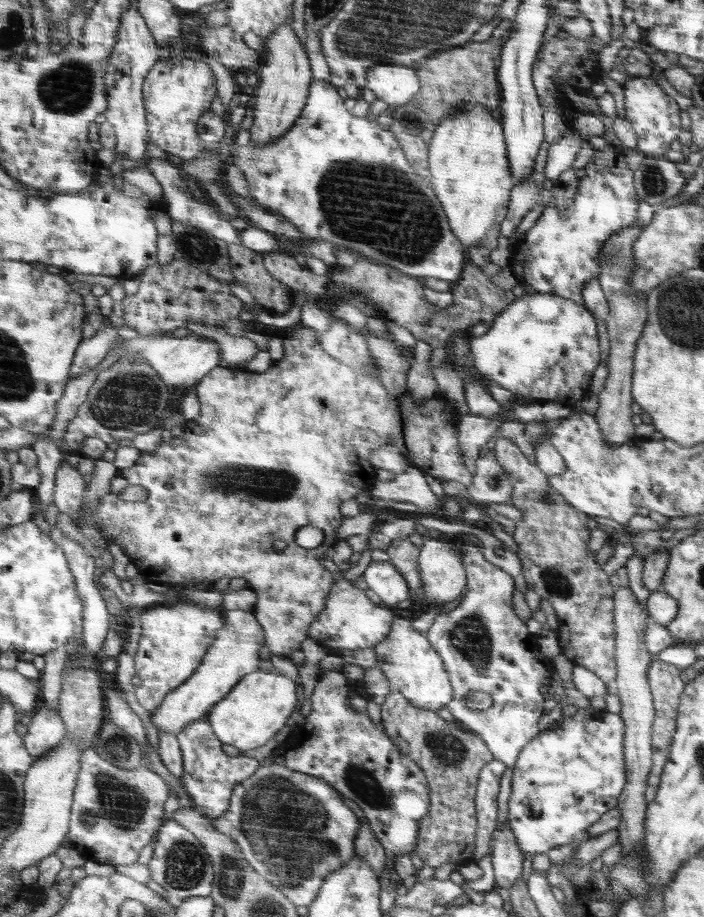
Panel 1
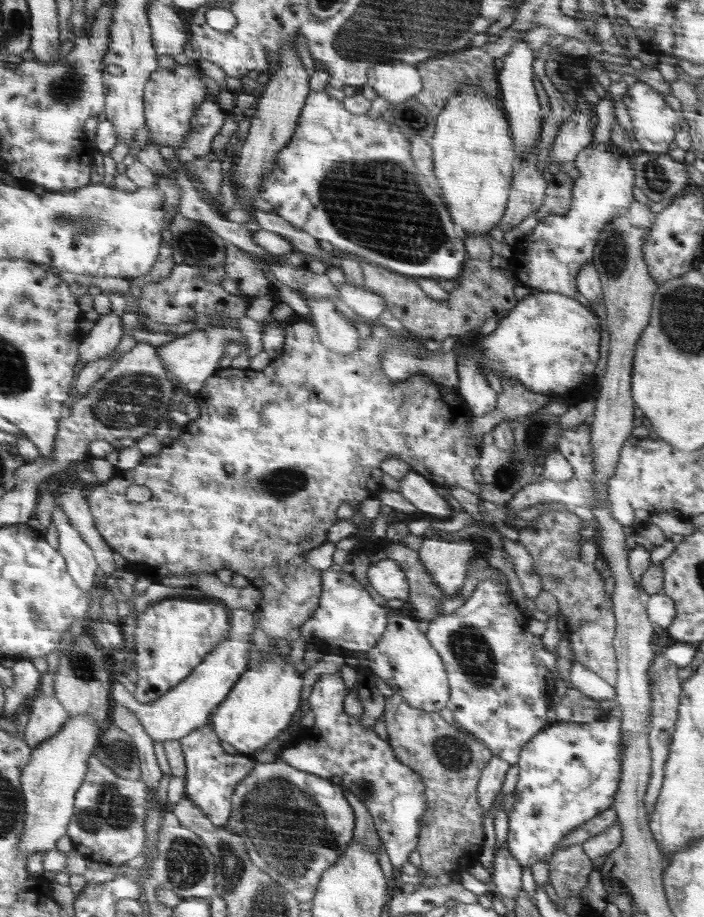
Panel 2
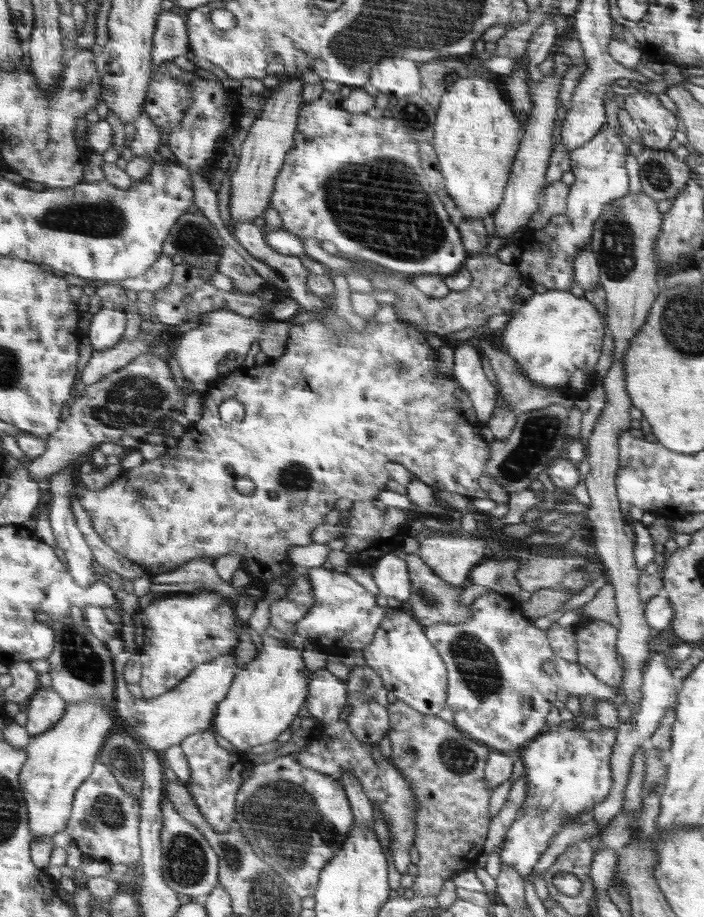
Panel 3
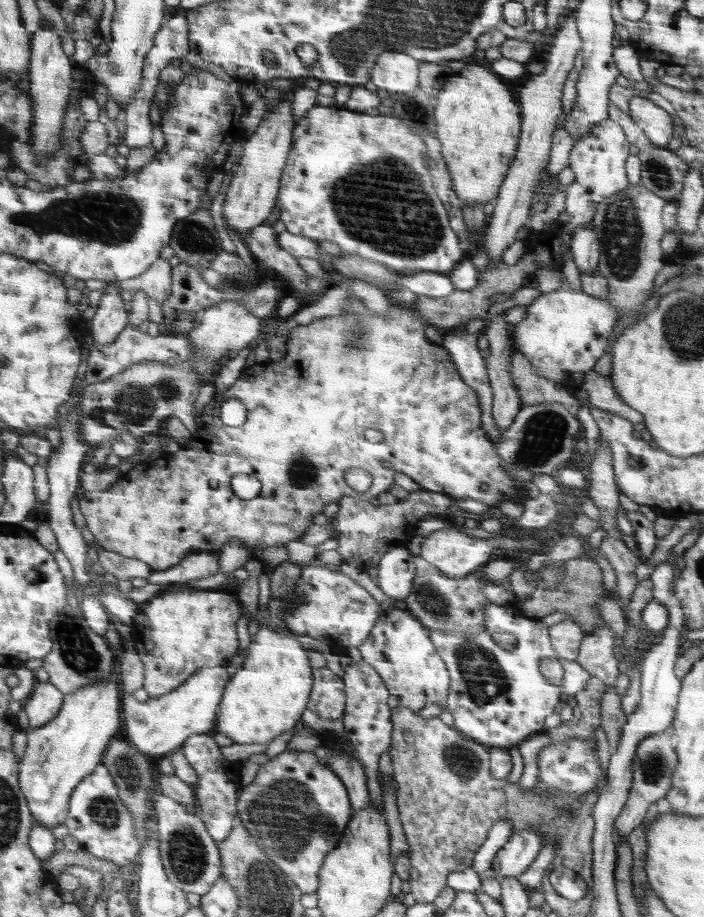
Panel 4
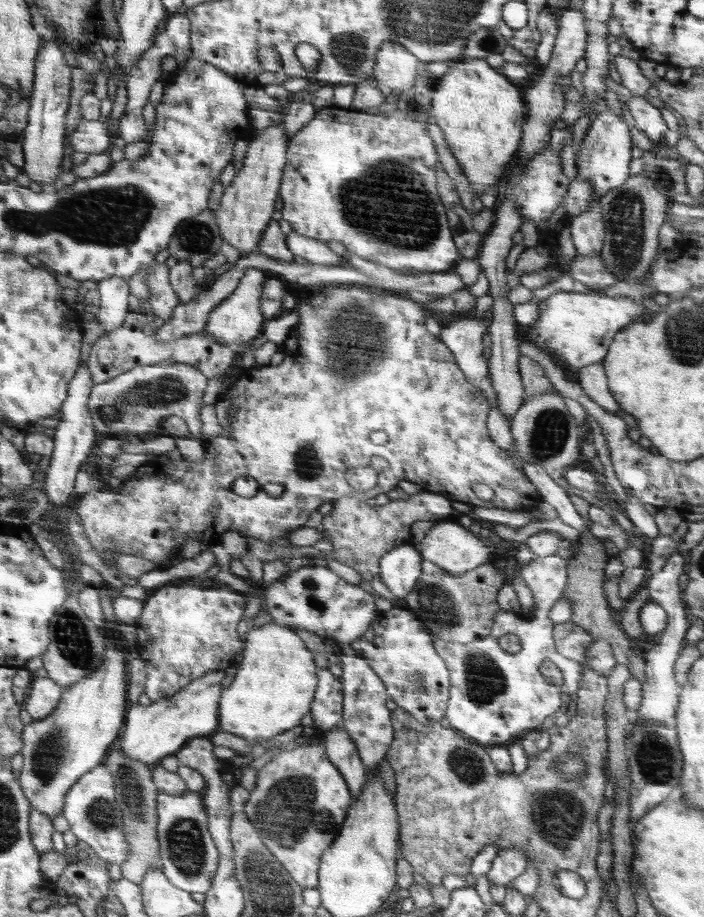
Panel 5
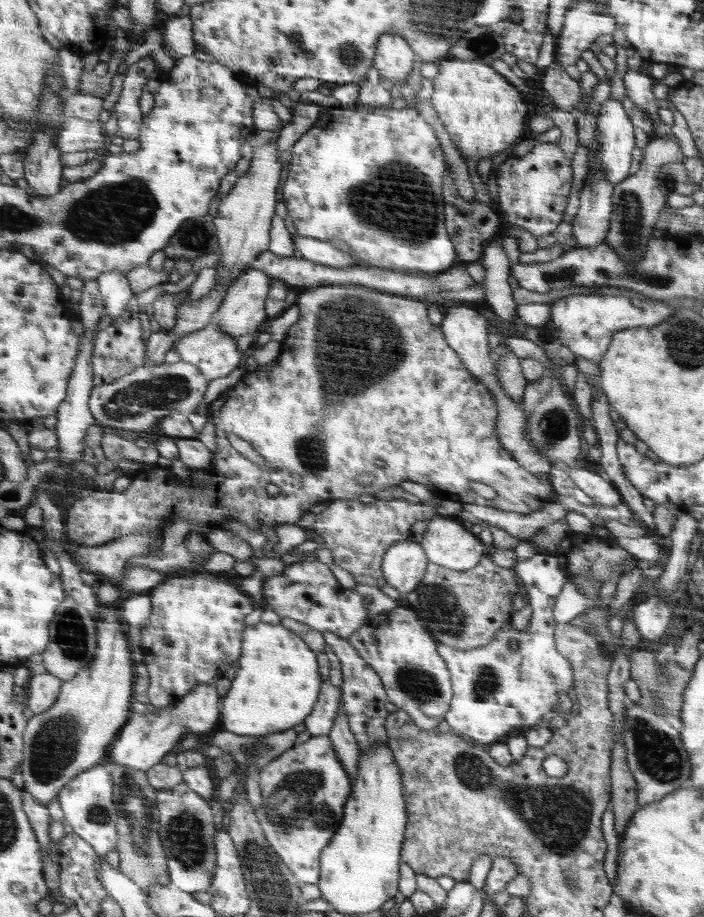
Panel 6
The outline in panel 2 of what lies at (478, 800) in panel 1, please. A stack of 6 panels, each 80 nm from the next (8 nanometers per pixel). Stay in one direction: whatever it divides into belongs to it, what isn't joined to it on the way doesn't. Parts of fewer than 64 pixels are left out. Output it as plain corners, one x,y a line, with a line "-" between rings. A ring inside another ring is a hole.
493,757
491,762
482,768
483,772
480,774
478,795
484,810
484,817
491,808
496,795
501,791
510,766
502,758

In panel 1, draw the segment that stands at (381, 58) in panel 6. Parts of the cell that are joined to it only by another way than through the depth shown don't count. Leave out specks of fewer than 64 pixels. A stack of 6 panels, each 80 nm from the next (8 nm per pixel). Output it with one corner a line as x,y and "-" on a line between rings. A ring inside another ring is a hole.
402,64
377,65
368,72
368,88
391,107
413,100
420,90
415,68

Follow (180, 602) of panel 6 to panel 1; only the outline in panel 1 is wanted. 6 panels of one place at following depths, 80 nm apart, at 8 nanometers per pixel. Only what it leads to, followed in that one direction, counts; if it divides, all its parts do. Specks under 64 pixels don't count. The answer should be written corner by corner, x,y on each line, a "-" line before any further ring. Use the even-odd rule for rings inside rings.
190,602
168,603
166,606
156,605
144,610
142,616
140,616
140,632
142,633
140,634
138,648
135,655
135,674
138,674
141,680
140,686
135,687
135,696
138,699
140,706
143,706
148,712
152,713
154,709
157,709
162,704
164,698
166,698
170,692
174,691
176,687
179,687
180,684
186,682
192,675
195,674
196,670
198,670
200,666
200,663
203,662
204,658
206,658
206,650
210,650
213,643
217,639
217,632
220,632
220,629
224,626
222,616
223,612
224,611
221,608
208,608
206,606
202,606
201,604
192,604

